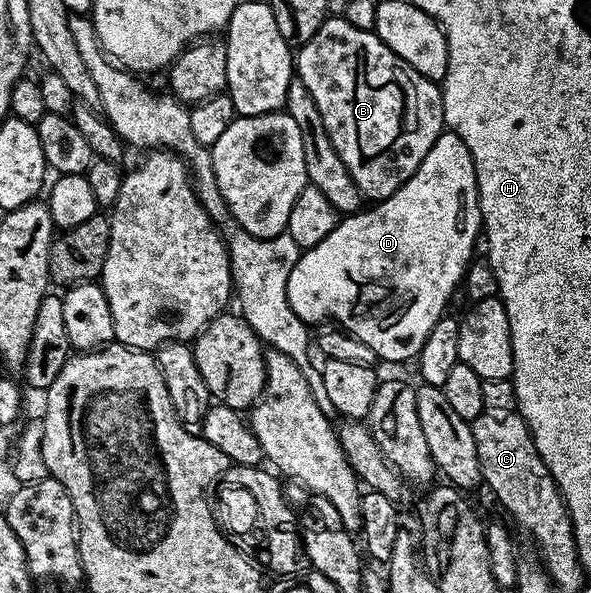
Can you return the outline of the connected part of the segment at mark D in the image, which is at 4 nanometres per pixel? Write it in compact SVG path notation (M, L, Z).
M444 130L443 134L437 137L437 141L433 141L433 149L425 153L425 161L421 161L419 168L388 199L380 199L368 207L371 207L368 211L360 209L340 218L339 224L335 226L333 233L329 233L329 237L325 237L325 241L308 247L302 252L293 267L293 273L289 273L289 285L287 286L289 305L304 323L314 325L314 323L323 323L326 319L336 319L339 322L336 324L342 330L348 335L355 335L361 341L365 341L365 345L369 345L369 349L373 349L373 353L380 360L384 359L387 363L403 363L406 359L414 360L418 356L419 351L425 345L425 337L433 333L433 325L437 325L437 321L444 318L446 311L443 310L446 309L455 286L458 288L464 282L464 275L476 254L474 253L475 242L478 239L480 242L481 239L483 214L479 208L479 186L475 176L473 157L469 149L465 149L465 141L461 141L461 137L457 137L455 132Z

